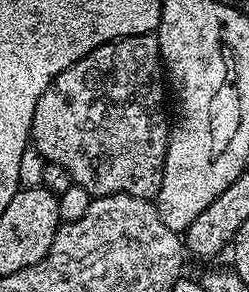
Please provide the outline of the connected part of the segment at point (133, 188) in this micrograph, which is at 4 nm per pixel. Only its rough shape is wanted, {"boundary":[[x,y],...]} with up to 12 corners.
{"boundary":[[156,35],[43,90],[42,161],[90,197],[153,200],[171,155]]}

